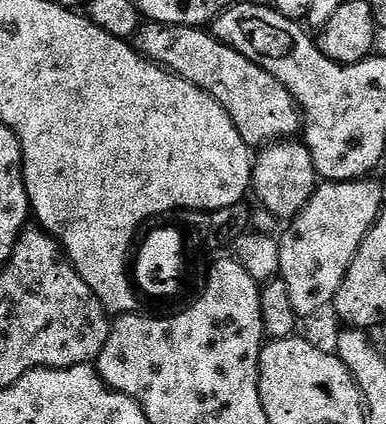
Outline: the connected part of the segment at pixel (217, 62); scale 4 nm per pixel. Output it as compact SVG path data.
M141 23L134 37L134 47L140 55L181 76L186 82L210 94L230 114L238 134L249 148L259 150L278 140L296 138L302 132L300 108L294 98L274 74L262 70L250 58L238 54L230 46L216 39L204 28L183 28L177 24Z

